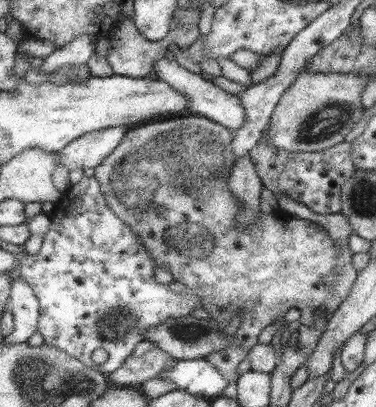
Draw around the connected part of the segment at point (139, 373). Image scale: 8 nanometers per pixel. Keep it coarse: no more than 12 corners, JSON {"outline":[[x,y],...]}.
{"outline":[[153,342],[138,343],[111,386],[139,386],[176,360]]}

